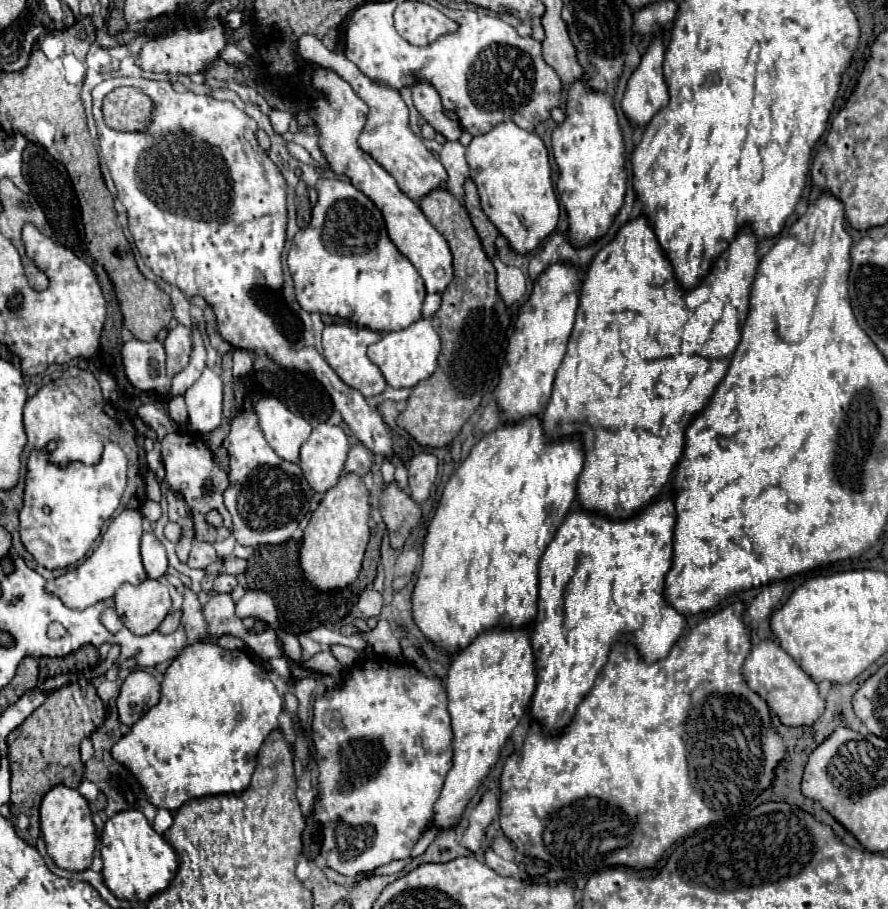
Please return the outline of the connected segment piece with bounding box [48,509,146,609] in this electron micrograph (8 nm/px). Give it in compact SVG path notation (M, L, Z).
M126 509L108 525L102 535L100 545L86 559L86 563L78 565L72 573L62 573L60 577L48 583L48 589L58 595L66 605L74 609L86 609L96 601L106 601L114 597L116 589L124 583L138 585L146 579L146 571L140 559L140 537L142 537L142 515L136 509Z

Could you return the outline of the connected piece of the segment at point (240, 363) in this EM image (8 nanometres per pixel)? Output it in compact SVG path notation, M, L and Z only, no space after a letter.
M236 349L234 351L234 367L232 373L234 377L248 377L252 373L252 353L244 351L244 349Z

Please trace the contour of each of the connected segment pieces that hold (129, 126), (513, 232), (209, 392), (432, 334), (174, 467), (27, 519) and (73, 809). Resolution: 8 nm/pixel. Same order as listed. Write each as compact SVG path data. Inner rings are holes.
M118 87L104 99L106 125L122 131L146 129L152 101L134 87Z
M514 121L496 125L486 135L478 135L466 147L470 179L476 183L482 209L504 235L512 251L526 255L534 251L558 223L558 199L550 179L548 151L536 133L518 127Z
M204 369L200 379L186 391L188 423L194 433L210 433L222 421L222 381L212 369Z
M420 319L408 329L384 333L382 339L368 347L368 359L378 365L386 383L390 387L414 387L416 383L428 379L436 369L436 359L440 353L440 337L432 327L430 319Z
M170 433L162 439L162 461L166 467L166 483L170 485L172 491L182 493L182 497L186 499L186 505L190 507L192 519L194 519L194 529L196 529L196 539L198 541L220 541L224 537L228 537L230 529L232 529L232 519L230 513L226 511L224 503L222 503L222 491L228 487L228 475L224 469L220 469L220 465L214 461L212 451L204 445L200 435L180 435L180 433ZM212 479L212 487L214 487L214 495L212 497L204 497L202 489L204 489L204 481ZM210 509L218 509L224 517L224 527L222 529L212 529L206 525L204 515Z
M106 441L102 459L96 465L70 463L66 469L60 469L48 461L52 449L54 445L50 443L46 451L30 453L24 507L20 511L20 537L38 565L46 569L66 569L86 557L104 521L118 509L126 489L126 455L114 441Z
M56 785L46 793L40 805L40 829L46 841L46 851L50 859L66 871L86 871L92 865L96 849L96 829L92 823L92 813L88 801L66 785Z

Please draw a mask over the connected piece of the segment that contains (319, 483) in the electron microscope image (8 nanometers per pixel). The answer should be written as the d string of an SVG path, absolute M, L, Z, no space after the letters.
M320 423L300 447L300 469L316 493L326 493L344 471L350 441L342 427Z

